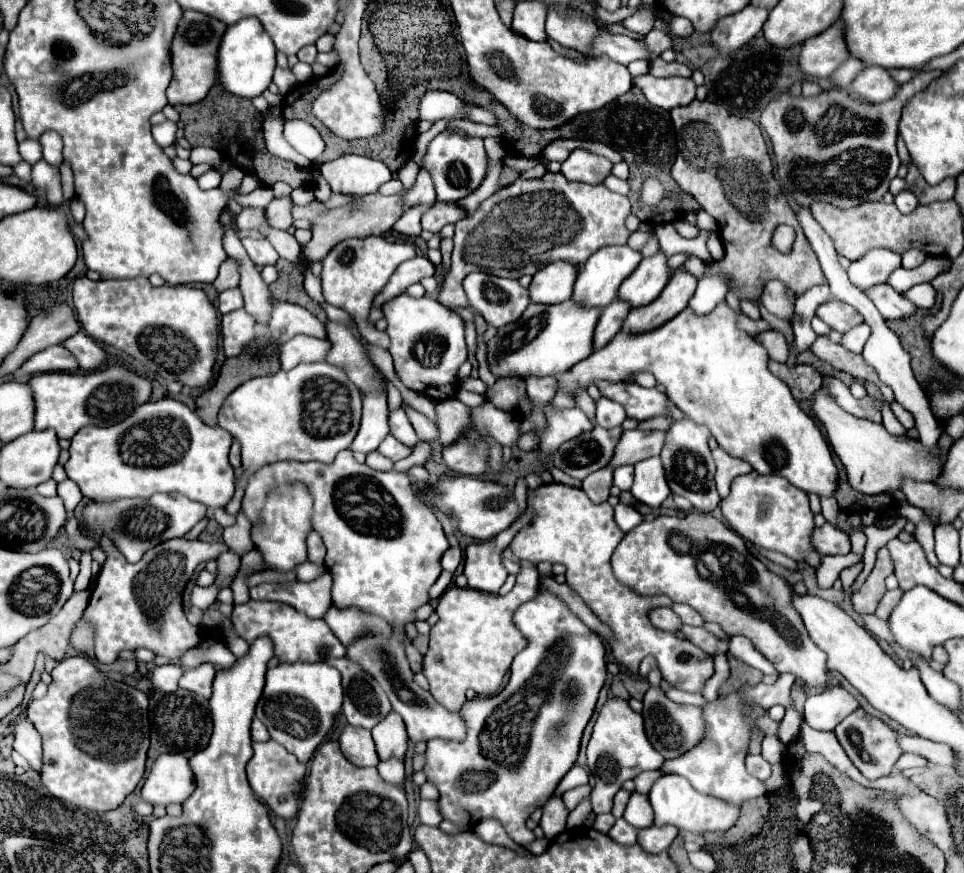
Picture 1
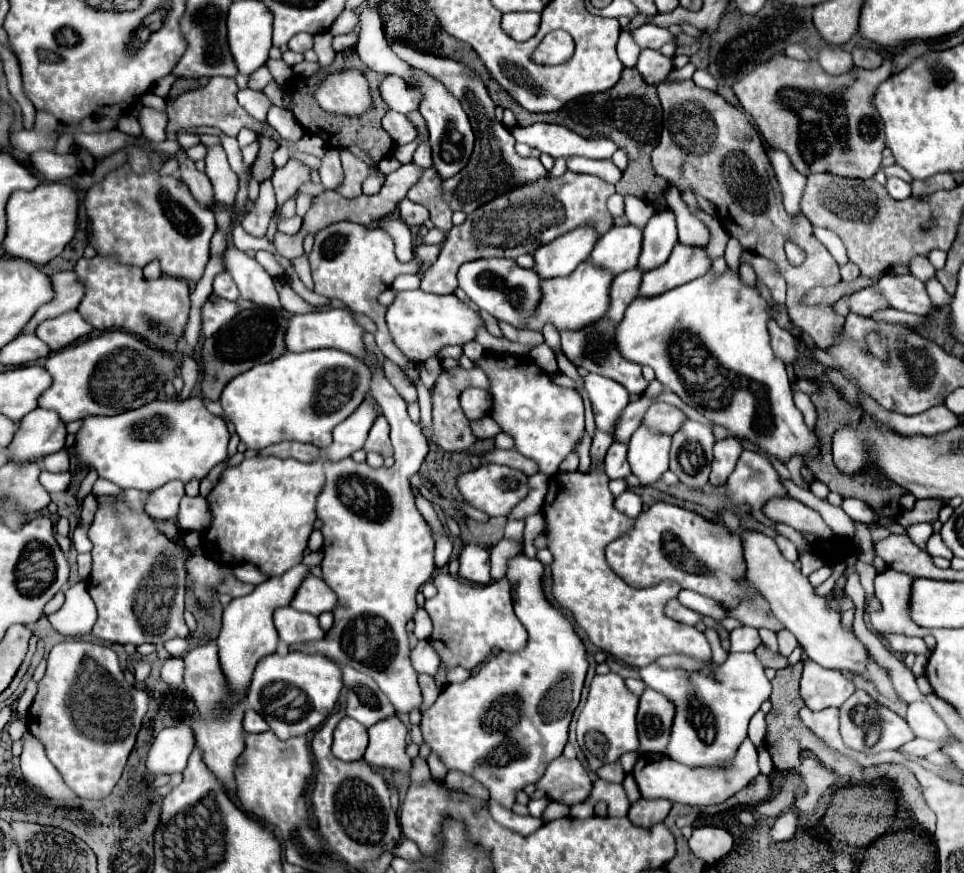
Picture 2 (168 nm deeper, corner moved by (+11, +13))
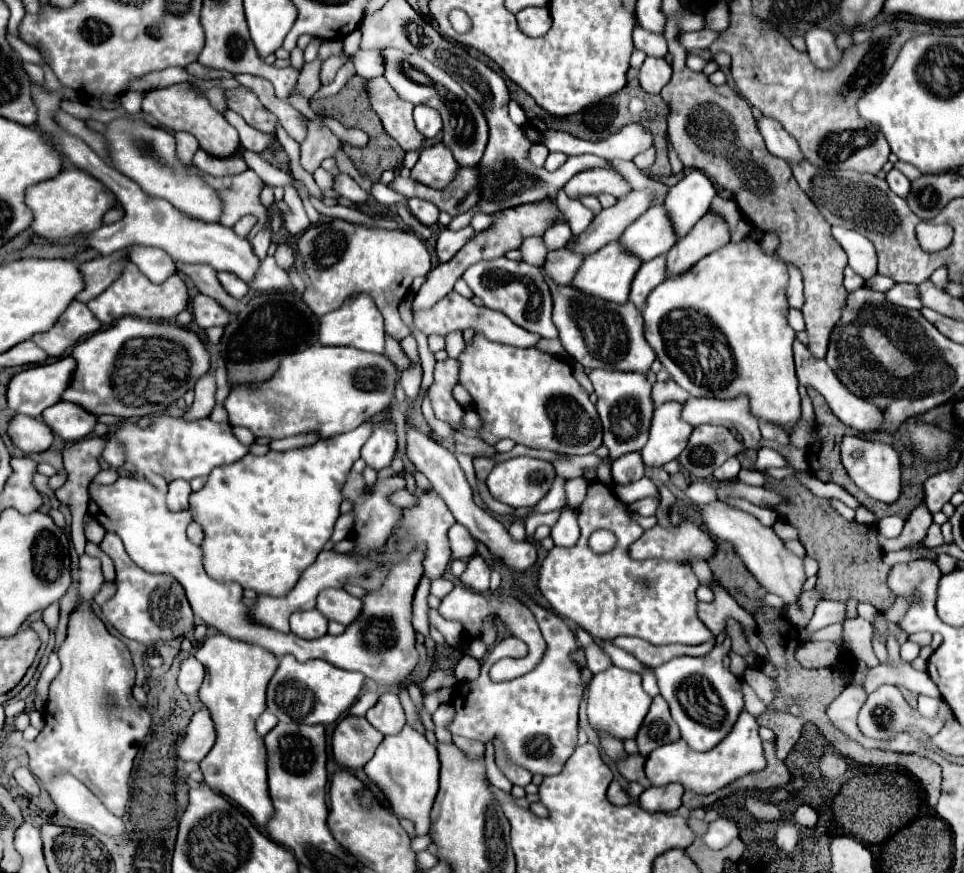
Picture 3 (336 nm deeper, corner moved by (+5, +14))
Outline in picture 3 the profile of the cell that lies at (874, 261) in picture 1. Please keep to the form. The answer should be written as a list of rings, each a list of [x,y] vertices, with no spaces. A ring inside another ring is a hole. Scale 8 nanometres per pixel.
[[[846,266],[846,270],[844,270],[844,288],[846,288],[848,292],[852,292],[852,290],[860,288],[862,284],[864,284],[862,276],[858,276],[850,266]]]

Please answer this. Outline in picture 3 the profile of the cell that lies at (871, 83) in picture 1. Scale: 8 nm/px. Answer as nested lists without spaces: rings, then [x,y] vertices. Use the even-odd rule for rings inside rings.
[[[814,26],[812,30],[806,32],[806,46],[812,62],[820,68],[832,68],[840,58],[842,50],[836,48],[836,38],[832,32]]]

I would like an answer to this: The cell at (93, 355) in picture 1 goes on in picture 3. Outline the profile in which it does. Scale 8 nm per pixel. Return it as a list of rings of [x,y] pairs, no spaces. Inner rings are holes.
[[[74,300],[58,322],[48,330],[32,336],[32,340],[52,358],[62,356],[70,346],[100,330],[100,322],[84,302]]]

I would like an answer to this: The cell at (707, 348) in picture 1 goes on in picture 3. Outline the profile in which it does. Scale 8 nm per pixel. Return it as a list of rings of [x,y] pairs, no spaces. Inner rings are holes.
[[[748,236],[742,242],[728,242],[650,292],[648,306],[642,312],[644,336],[656,350],[658,360],[670,372],[670,378],[688,390],[690,396],[726,400],[746,394],[754,416],[790,428],[800,418],[800,394],[792,358],[796,332],[786,320],[786,286],[786,264],[776,254],[766,254],[756,238]]]

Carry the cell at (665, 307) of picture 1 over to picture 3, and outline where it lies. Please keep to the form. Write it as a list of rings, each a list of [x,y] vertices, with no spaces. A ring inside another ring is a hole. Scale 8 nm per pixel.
[[[706,212],[668,252],[668,276],[682,274],[682,270],[688,270],[688,266],[694,266],[700,258],[728,244],[728,240],[730,228],[726,220],[714,212]]]

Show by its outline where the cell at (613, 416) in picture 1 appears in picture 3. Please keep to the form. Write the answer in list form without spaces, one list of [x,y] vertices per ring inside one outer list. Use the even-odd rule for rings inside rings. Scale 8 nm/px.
[[[592,370],[590,380],[594,392],[598,394],[598,414],[604,426],[604,444],[610,450],[610,458],[620,458],[628,452],[640,452],[648,442],[648,432],[654,414],[652,384],[640,372],[620,372],[620,370]]]

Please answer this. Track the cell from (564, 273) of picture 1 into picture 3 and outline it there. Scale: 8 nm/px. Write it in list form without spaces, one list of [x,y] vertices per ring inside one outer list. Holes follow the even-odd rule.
[[[632,190],[626,196],[618,198],[614,206],[596,214],[588,230],[576,236],[576,242],[570,246],[570,250],[592,254],[594,250],[600,250],[608,242],[620,238],[620,234],[624,234],[624,230],[652,206],[652,200],[652,190]]]

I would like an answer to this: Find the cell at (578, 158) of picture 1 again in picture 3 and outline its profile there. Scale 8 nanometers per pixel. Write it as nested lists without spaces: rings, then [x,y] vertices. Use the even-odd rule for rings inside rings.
[[[562,190],[558,192],[556,196],[556,204],[560,206],[560,212],[564,214],[564,218],[568,220],[568,226],[574,234],[580,234],[586,230],[586,226],[592,222],[594,218],[594,212],[584,207],[582,204],[578,204],[576,200],[570,200]]]

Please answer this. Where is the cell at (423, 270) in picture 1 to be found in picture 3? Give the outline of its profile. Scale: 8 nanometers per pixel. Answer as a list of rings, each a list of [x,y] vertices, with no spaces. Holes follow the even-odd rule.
[[[466,226],[458,232],[454,230],[442,230],[440,232],[440,238],[438,238],[438,244],[436,244],[436,254],[438,254],[438,260],[440,262],[448,262],[472,236],[474,236],[474,228],[472,226]]]

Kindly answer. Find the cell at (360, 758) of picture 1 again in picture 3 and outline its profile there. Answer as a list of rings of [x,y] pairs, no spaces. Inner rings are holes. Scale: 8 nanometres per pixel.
[[[348,714],[338,722],[332,734],[334,760],[352,772],[362,770],[374,756],[382,738],[384,734],[378,732],[364,716]]]

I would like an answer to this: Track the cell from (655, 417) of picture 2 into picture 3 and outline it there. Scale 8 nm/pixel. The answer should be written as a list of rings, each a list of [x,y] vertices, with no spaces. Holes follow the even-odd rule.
[[[746,396],[730,400],[690,398],[684,406],[682,418],[692,426],[720,424],[726,428],[736,428],[736,432],[742,436],[742,442],[748,448],[758,450],[762,436],[758,430],[758,418],[750,412],[750,402]]]

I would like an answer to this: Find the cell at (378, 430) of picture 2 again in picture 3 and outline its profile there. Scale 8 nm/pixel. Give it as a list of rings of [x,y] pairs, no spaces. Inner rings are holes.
[[[374,428],[372,436],[368,438],[368,442],[362,446],[362,458],[364,462],[374,468],[376,472],[390,466],[392,458],[396,452],[396,434],[382,430],[382,428]]]

